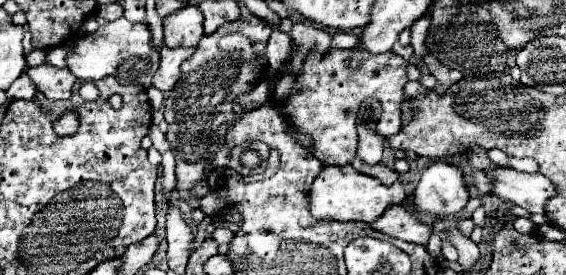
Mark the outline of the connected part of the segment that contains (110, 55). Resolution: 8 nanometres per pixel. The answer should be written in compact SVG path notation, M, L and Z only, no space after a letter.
M124 17L104 23L94 33L74 37L66 45L70 47L66 67L82 81L96 81L112 75L118 79L118 83L138 81L142 87L150 87L160 63L160 53L150 45L148 27L144 23L130 23Z

